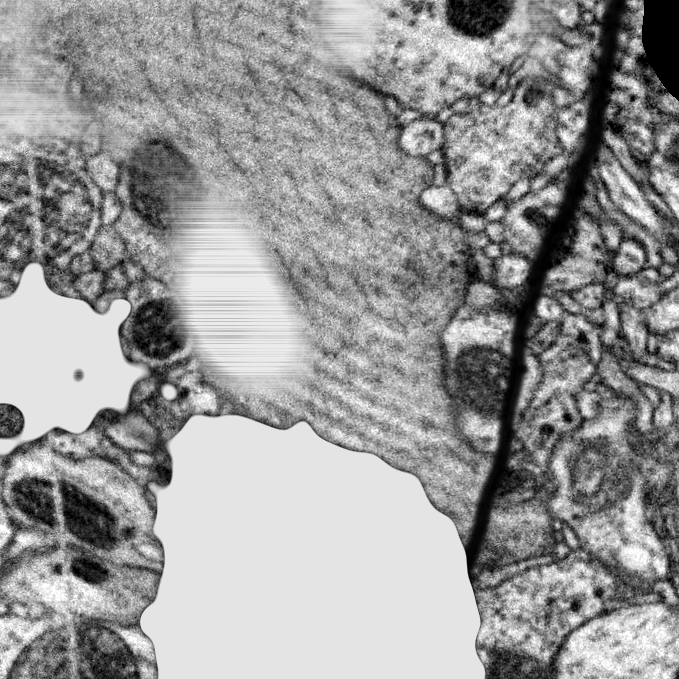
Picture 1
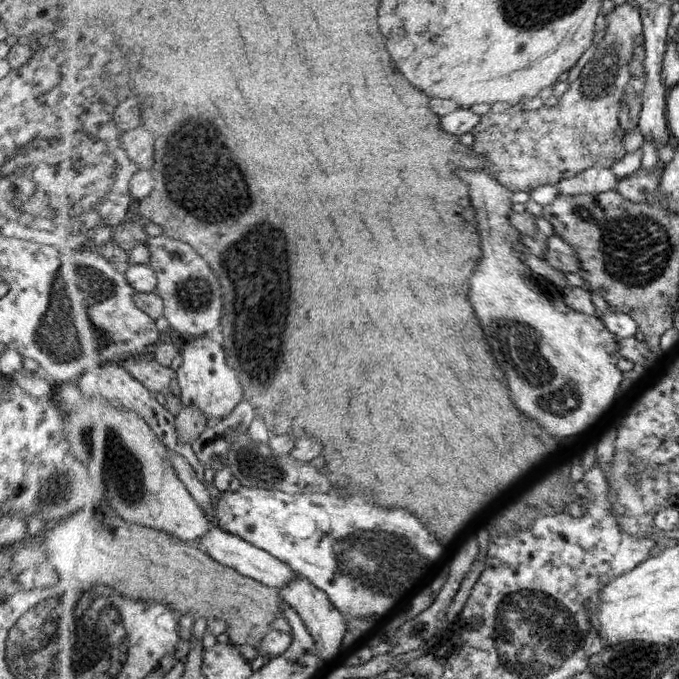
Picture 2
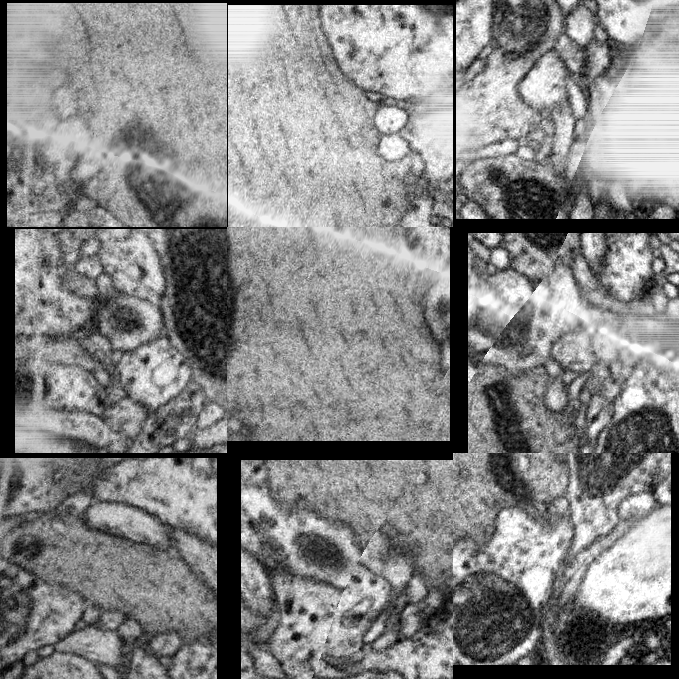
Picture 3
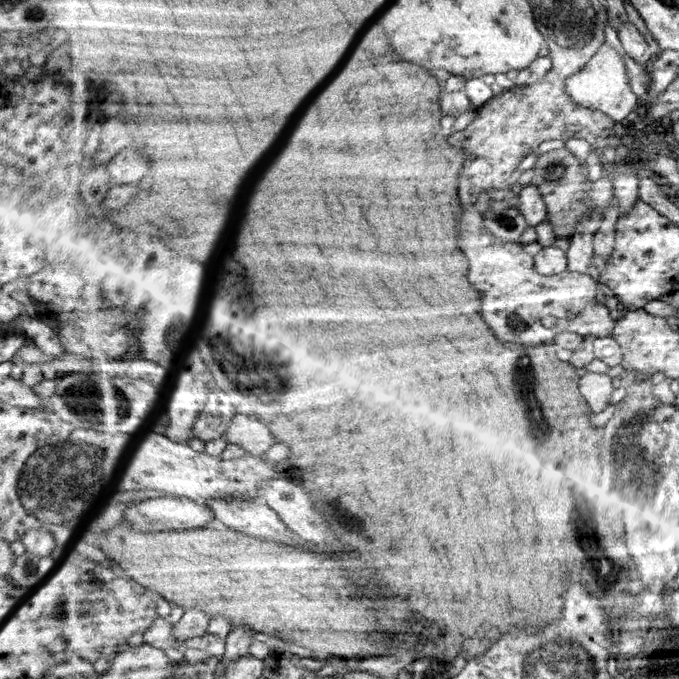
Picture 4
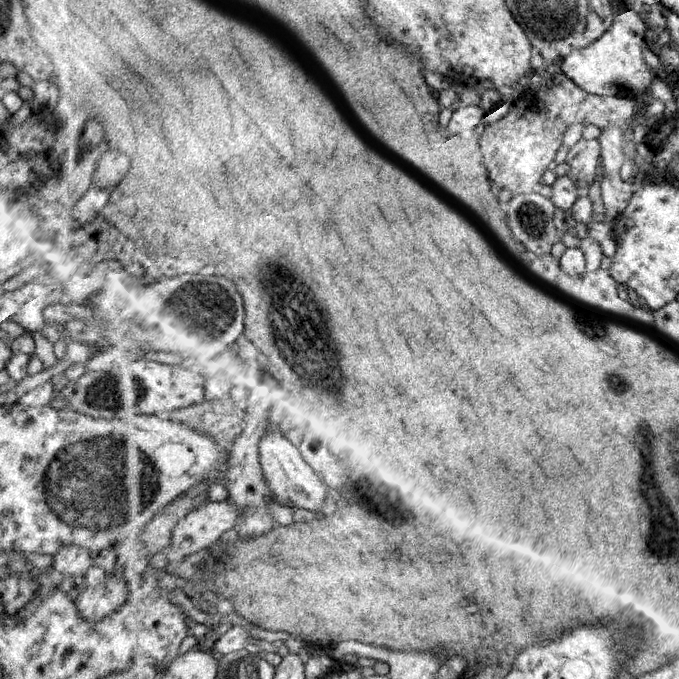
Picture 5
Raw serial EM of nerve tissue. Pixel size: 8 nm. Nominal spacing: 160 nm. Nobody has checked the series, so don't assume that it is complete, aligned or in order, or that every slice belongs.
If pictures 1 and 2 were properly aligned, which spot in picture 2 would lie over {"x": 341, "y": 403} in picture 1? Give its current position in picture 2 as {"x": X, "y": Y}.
{"x": 369, "y": 359}

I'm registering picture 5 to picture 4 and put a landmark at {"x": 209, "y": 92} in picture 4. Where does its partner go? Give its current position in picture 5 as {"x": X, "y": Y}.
{"x": 207, "y": 56}

